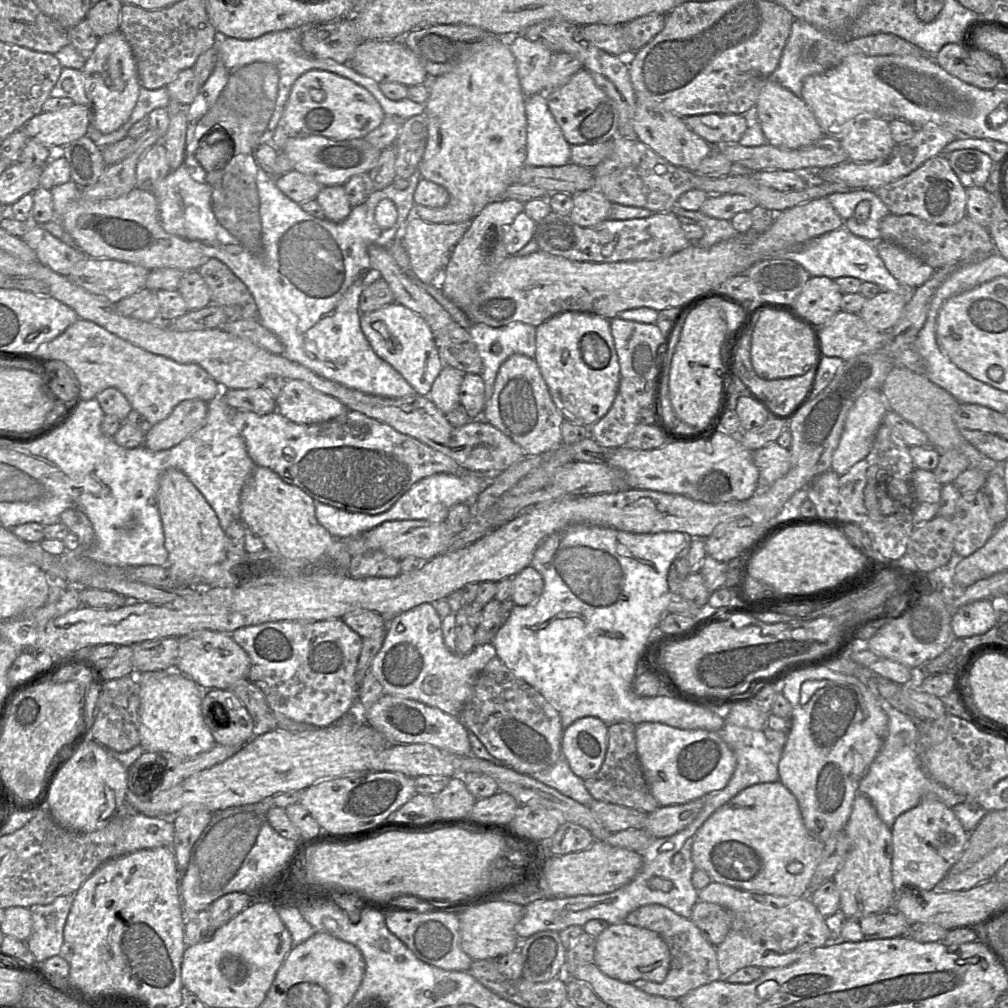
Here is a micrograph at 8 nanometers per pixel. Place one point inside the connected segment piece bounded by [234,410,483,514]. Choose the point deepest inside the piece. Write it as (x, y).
(355, 463)

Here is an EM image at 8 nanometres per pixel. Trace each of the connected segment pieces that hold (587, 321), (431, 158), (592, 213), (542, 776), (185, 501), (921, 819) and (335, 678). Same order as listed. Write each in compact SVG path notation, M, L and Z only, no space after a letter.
M562 312L538 325L535 338L535 361L564 420L592 426L611 408L620 382L610 320L594 313Z
M488 35L484 39L470 44L470 57L448 73L436 77L429 87L429 97L425 102L425 116L427 118L428 139L426 148L419 163L421 178L443 186L450 195L449 202L439 208L429 208L415 205L414 214L429 223L460 223L471 220L489 203L500 201L500 196L512 184L517 184L517 174L525 166L527 119L525 112L525 98L518 78L517 63L509 49L509 36Z
M590 189L573 195L573 208L569 214L577 225L595 226L609 219L612 202L597 189Z
M563 756L549 768L531 776L583 805L590 805L595 800L586 789L584 779L573 773Z
M177 469L166 470L161 475L157 507L164 531L164 545L168 552L166 568L170 578L175 585L191 586L196 571L203 571L226 558L228 552L224 531L203 495L188 477Z
M922 799L918 805L900 814L891 827L891 875L896 891L906 888L935 889L935 886L947 874L951 866L960 859L968 841L969 833L963 828L952 808L936 799Z
M342 619L267 622L241 627L230 635L249 656L251 667L248 679L262 690L272 711L318 728L328 727L350 712L358 712L355 672L363 638Z

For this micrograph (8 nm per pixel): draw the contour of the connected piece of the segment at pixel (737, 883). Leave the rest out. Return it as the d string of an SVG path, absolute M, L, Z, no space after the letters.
M780 780L743 789L714 811L692 837L695 868L706 871L712 881L741 890L786 897L808 895L825 847L825 843L806 828L796 797Z

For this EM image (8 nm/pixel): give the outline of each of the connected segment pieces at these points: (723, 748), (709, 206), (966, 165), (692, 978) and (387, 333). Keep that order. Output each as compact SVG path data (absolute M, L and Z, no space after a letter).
M643 722L635 726L635 740L648 788L660 806L684 804L723 789L736 767L736 756L719 732Z
M709 194L699 211L713 218L730 220L739 212L750 212L756 205L753 199L742 194Z
M978 149L955 150L947 158L966 189L983 187L995 165L986 153Z
M650 904L629 913L625 923L658 933L668 945L671 954L670 968L665 979L662 982L643 979L634 981L632 984L639 990L650 995L680 999L700 986L721 979L716 947L705 939L690 918L685 918L663 905Z
M391 303L381 309L362 314L361 329L374 352L403 376L417 396L429 396L435 379L445 365L439 356L434 335L421 316L401 304Z

